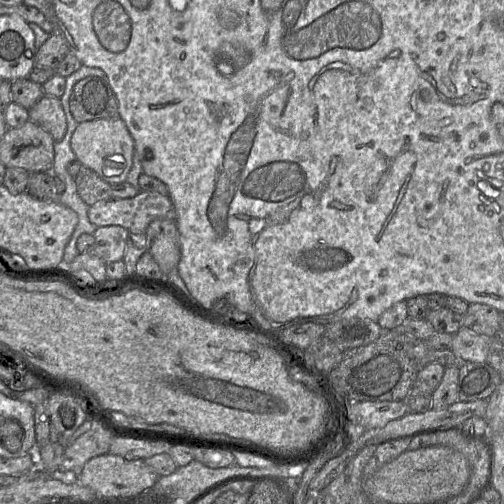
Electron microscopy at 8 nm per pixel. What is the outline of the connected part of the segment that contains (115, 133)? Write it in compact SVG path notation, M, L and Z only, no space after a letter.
M120 118L97 119L79 123L71 138L77 161L94 171L110 185L126 182L133 165L135 142Z

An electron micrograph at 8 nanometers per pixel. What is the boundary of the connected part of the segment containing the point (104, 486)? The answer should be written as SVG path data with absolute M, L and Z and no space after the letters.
M111 453L90 459L77 477L77 481L91 489L98 498L141 497L153 488L158 479L158 474L144 460L128 460Z

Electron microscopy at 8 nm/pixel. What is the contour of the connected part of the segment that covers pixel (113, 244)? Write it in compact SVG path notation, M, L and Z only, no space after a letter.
M117 225L98 227L93 236L95 238L94 255L105 263L123 260L130 236L126 228Z

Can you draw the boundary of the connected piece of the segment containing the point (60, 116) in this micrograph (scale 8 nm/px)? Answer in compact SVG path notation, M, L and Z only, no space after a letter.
M43 95L29 109L29 120L50 133L55 142L61 141L66 134L66 115L60 99L56 97Z

